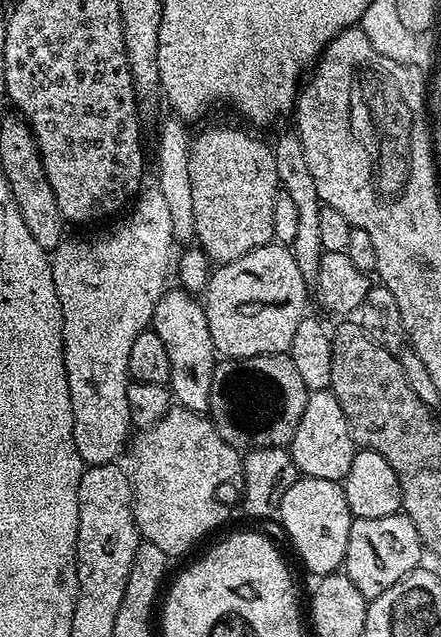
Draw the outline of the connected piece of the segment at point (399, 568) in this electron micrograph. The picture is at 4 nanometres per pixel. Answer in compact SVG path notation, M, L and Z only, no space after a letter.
M405 512L392 516L375 518L354 518L348 532L348 548L344 573L366 599L372 599L388 592L392 584L404 580L404 576L414 573L421 564L421 540L416 532L416 524Z

